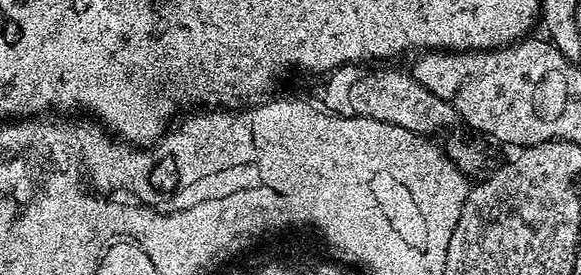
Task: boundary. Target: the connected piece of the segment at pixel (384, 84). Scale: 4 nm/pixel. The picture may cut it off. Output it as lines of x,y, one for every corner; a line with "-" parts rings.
358,64
339,66
325,79
325,109
342,118
371,118
384,124
396,124
423,136
435,136
449,126
459,125
458,113
440,96
432,96
424,84
416,81
413,73
393,70
390,64
374,64
363,68

